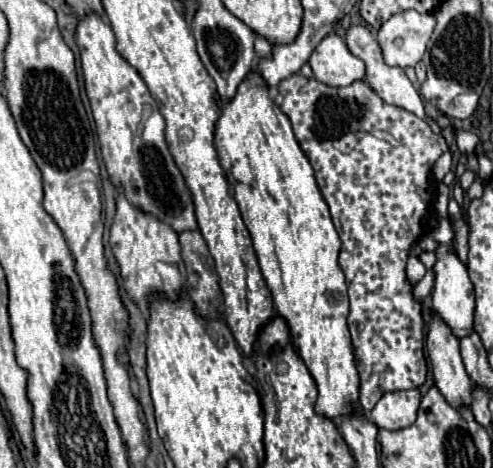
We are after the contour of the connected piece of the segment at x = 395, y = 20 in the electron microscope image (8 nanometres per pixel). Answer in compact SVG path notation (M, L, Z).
M405 10L389 18L377 34L385 62L399 68L417 66L427 50L433 28L433 14L417 14L415 10Z

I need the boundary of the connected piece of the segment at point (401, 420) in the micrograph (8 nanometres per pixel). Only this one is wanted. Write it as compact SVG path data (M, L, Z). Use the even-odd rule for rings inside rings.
M399 390L393 394L385 394L369 412L369 420L377 428L385 430L407 428L417 420L419 402L421 402L419 390Z

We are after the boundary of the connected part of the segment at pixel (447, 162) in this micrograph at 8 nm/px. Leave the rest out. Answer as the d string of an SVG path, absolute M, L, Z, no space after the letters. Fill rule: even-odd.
M445 152L433 165L431 169L431 178L434 181L442 181L445 175L452 168L452 156L450 152Z

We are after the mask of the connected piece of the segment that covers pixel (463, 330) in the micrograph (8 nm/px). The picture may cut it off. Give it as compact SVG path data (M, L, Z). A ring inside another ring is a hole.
M437 218L435 222L431 222L431 238L435 238L439 242L437 248L437 264L433 266L435 270L435 286L433 286L433 308L437 312L437 316L451 328L455 338L465 338L469 334L473 334L473 326L475 326L475 294L473 294L473 284L469 282L469 274L467 274L467 266L461 264L461 260L457 258L457 254L453 254L453 228L449 218Z

